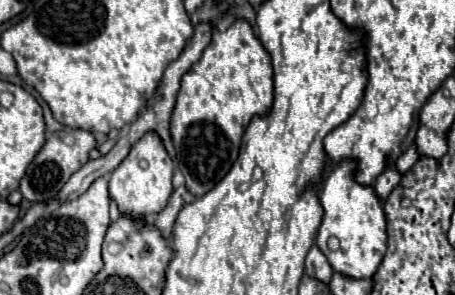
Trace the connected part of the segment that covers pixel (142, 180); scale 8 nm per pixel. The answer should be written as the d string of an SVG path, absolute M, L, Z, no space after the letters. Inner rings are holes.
M146 132L128 152L128 156L120 162L120 166L112 172L110 178L110 198L118 202L118 210L130 212L134 218L146 218L152 212L160 212L170 194L172 194L172 172L174 162L170 160L160 136L156 132Z

